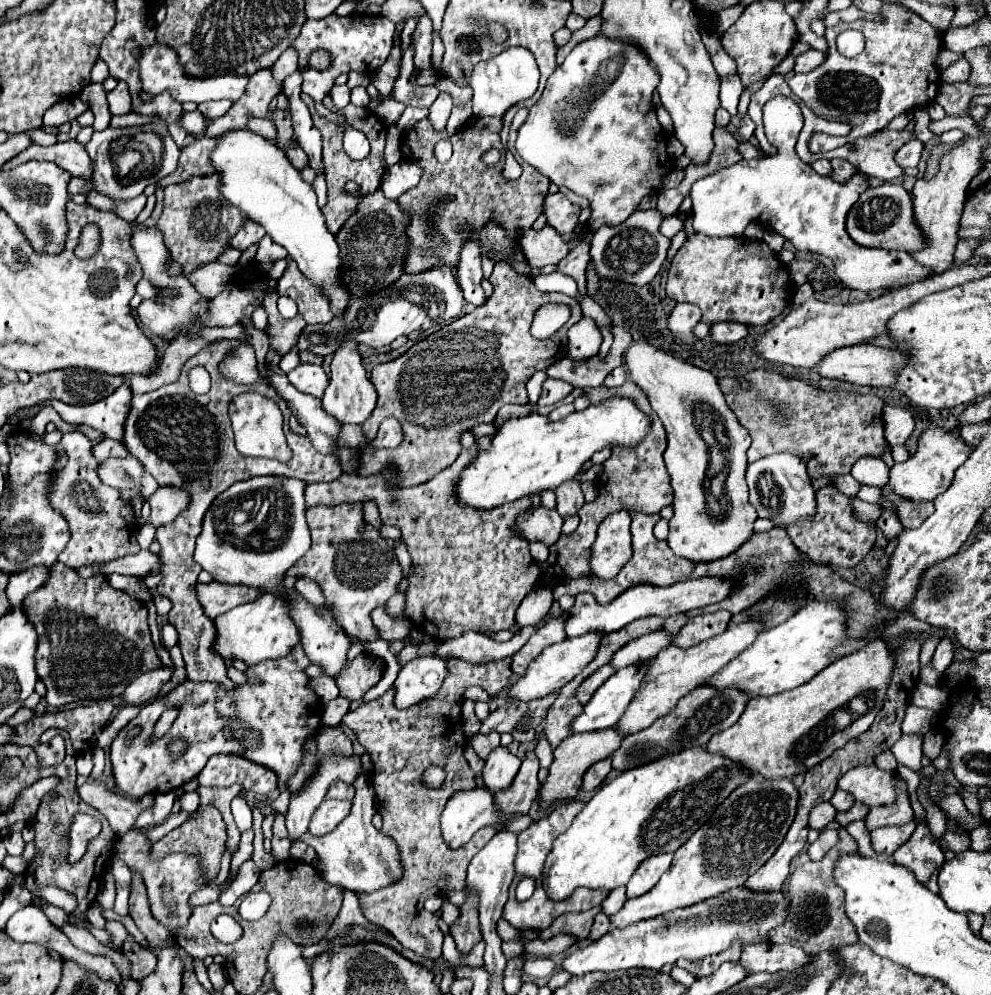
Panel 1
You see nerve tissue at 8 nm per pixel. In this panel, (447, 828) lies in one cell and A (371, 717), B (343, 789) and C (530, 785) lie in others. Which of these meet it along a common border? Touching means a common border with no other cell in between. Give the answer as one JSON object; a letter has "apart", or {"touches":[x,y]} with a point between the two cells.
{"A":{"touches":[440,828]},"B":"apart","C":{"touches":[496,808]}}

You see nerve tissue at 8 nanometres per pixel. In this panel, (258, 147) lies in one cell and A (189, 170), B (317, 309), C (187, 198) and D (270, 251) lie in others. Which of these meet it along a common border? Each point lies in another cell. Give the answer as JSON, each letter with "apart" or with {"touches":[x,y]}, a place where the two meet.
{"A":{"touches":[210,154]},"B":{"touches":[314,285]},"C":{"touches":[227,199]},"D":{"touches":[278,244]}}

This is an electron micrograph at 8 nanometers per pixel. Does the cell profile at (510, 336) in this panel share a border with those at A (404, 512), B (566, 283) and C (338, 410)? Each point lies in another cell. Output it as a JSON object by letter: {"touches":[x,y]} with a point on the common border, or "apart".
{"A":{"touches":[434,476]},"B":{"touches":[547,291]},"C":{"touches":[371,413]}}

